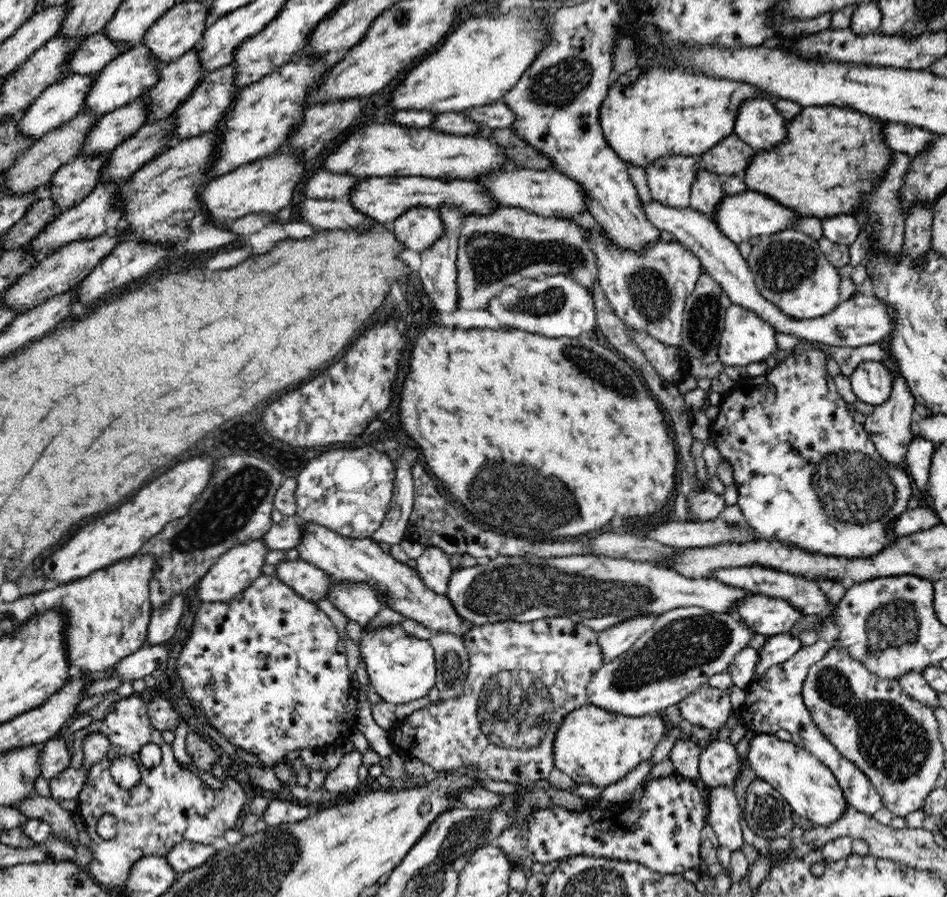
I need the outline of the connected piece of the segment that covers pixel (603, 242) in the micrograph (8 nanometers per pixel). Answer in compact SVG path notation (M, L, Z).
M589 230L589 239L588 243L590 243L590 247L594 249L594 255L596 255L596 260L599 269L599 284L603 288L604 294L606 298L610 301L610 306L612 306L614 314L622 320L624 326L627 329L634 329L636 331L646 331L650 336L652 336L655 340L662 342L668 346L681 346L682 344L682 337L681 337L681 330L683 325L683 310L685 308L686 299L692 292L694 292L694 288L696 288L696 283L703 272L703 265L701 264L701 260L694 255L694 253L689 249L686 248L682 243L679 243L676 240L672 241L664 241L664 240L656 240L654 244L650 244L646 250L642 250L642 252L628 252L627 250L622 250L613 240L603 239L601 234L597 234L594 231Z

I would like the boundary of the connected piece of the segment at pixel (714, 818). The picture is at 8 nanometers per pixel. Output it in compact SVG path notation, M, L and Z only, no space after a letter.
M720 786L708 795L709 826L714 829L719 844L728 850L740 850L744 846L740 825L740 804L732 788Z

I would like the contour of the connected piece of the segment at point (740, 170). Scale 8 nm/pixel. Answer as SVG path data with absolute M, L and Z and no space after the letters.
M730 134L700 155L701 167L721 177L743 177L757 150L738 135Z

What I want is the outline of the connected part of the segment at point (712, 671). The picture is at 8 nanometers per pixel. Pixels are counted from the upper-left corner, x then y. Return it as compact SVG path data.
M695 606L673 608L658 616L652 623L652 628L626 652L604 663L598 669L593 675L593 680L588 684L589 703L623 716L657 714L660 710L678 705L691 693L708 684L712 676L727 672L728 667L734 662L734 656L748 647L754 635L752 628L730 613L718 614Z

